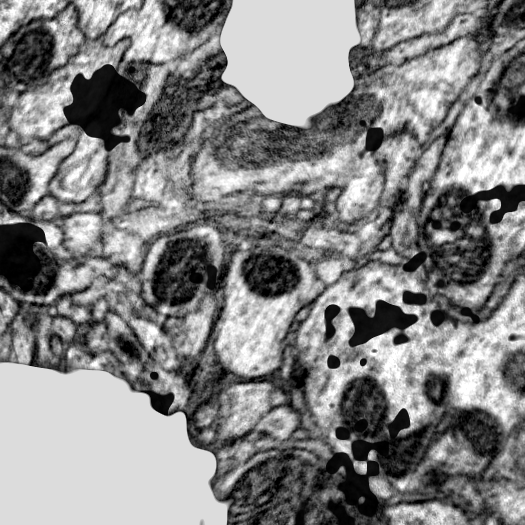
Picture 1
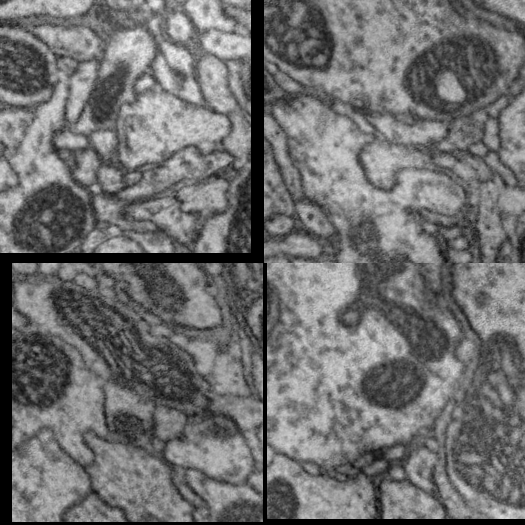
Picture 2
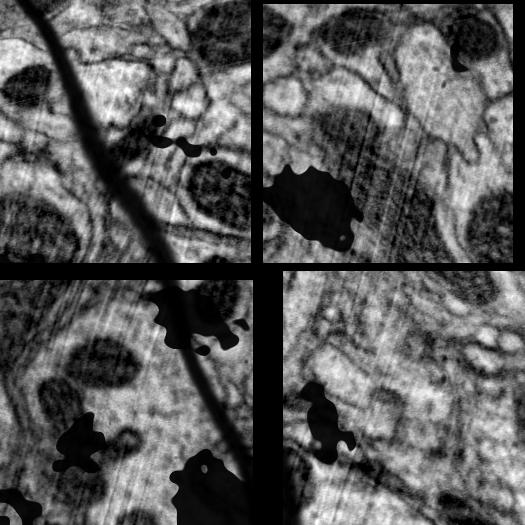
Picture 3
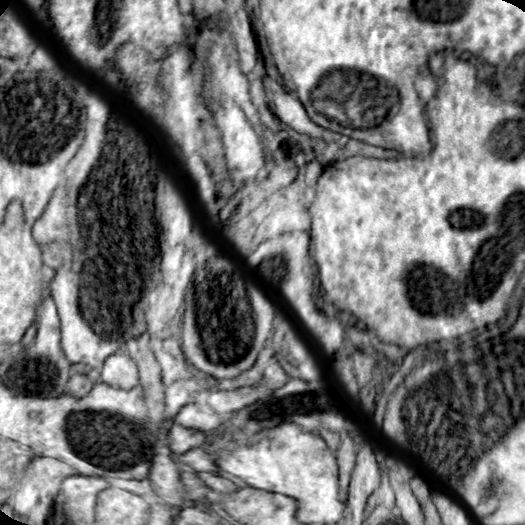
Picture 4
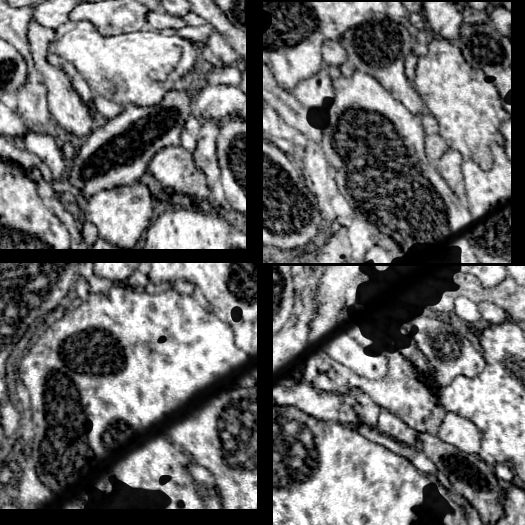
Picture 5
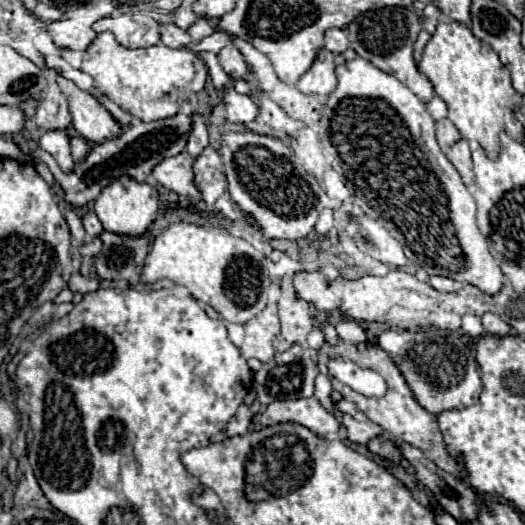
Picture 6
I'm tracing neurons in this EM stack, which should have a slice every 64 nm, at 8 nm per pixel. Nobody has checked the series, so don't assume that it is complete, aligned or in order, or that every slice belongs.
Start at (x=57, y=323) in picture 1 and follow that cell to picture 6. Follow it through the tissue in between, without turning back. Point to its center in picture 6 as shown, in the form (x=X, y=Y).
(x=185, y=17)

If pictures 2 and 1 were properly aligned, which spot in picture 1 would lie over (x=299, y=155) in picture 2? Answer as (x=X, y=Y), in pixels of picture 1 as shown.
(x=423, y=58)

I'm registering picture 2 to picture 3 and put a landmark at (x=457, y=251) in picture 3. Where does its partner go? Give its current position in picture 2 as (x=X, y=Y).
(x=74, y=340)

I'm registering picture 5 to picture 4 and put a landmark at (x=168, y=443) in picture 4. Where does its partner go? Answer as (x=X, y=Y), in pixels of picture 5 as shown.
(x=224, y=37)

